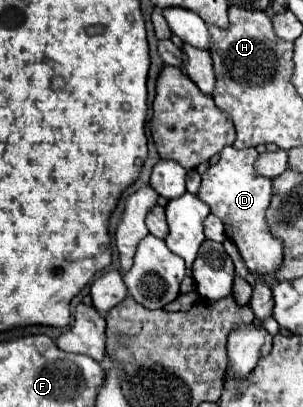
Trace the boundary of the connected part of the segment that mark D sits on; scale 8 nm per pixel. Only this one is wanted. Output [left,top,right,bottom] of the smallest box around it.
[199,147,283,275]

